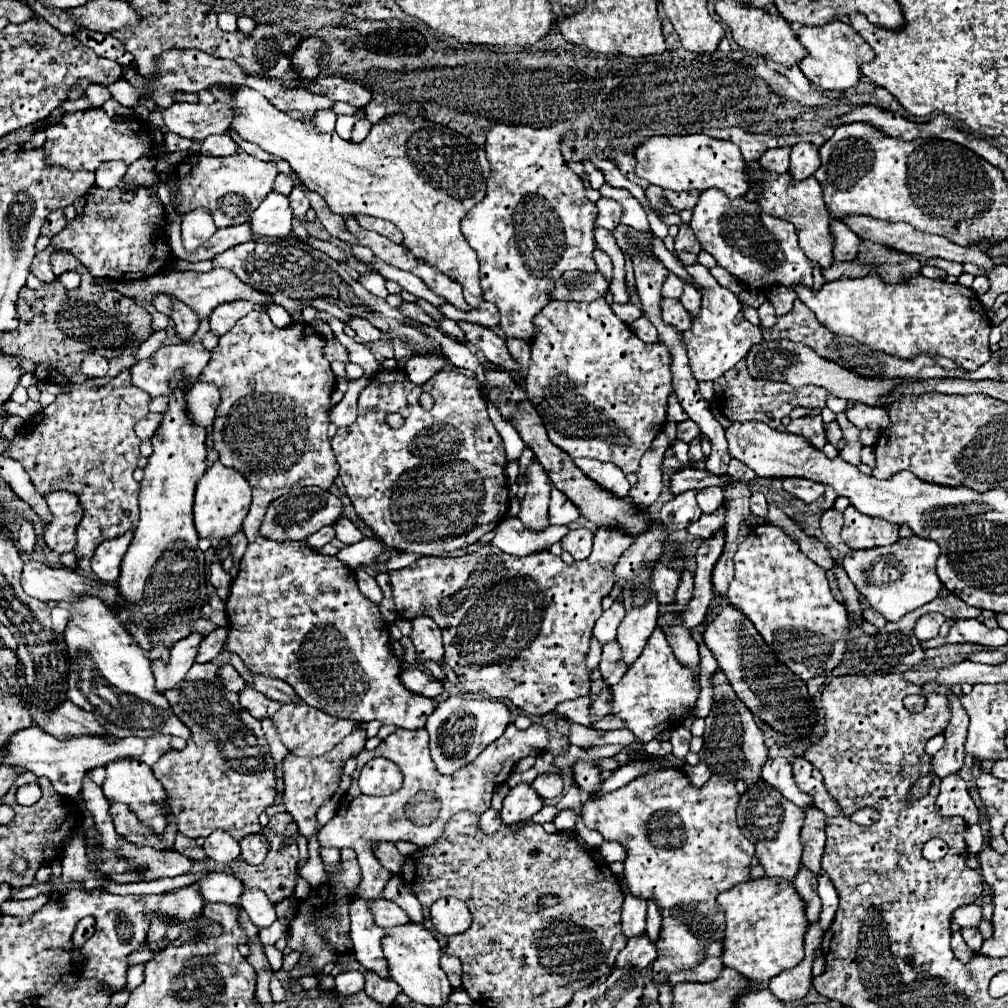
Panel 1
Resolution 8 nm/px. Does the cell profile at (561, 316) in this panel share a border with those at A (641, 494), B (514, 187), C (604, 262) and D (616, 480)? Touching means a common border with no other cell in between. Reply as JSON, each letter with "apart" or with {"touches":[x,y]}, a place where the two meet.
{"A":{"touches":[647,450]},"B":{"touches":[534,323]},"C":"apart","D":{"touches":[602,461]}}

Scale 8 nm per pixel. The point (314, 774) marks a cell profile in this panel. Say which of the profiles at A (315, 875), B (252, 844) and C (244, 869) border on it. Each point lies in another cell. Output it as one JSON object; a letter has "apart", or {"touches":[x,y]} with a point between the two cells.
{"A":{"touches":[314,831]},"B":"apart","C":{"touches":[294,820]}}

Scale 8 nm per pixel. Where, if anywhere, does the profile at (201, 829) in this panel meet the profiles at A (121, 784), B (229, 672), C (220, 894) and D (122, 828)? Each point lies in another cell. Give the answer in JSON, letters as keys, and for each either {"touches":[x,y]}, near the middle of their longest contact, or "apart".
{"A":{"touches":[161,784]},"B":{"touches":[224,684]},"C":"apart","D":{"touches":[175,818]}}

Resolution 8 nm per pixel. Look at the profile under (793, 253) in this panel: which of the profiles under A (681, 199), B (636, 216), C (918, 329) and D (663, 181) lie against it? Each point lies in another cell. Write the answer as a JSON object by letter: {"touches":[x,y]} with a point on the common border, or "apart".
{"A":{"touches":[697,201]},"B":"apart","C":{"touches":[803,284]},"D":{"touches":[723,192]}}

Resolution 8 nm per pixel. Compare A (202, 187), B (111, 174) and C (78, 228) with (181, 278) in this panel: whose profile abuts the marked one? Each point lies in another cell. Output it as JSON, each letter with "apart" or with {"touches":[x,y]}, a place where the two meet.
{"A":"apart","B":"apart","C":{"touches":[145,277]}}

